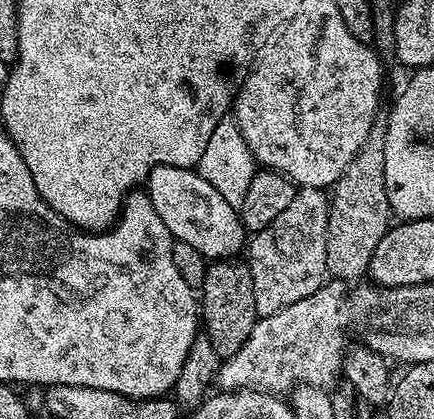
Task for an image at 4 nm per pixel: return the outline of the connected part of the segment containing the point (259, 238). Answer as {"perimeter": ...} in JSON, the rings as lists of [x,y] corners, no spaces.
{"perimeter":[[[314,187],[297,188],[294,199],[286,211],[247,242],[246,264],[254,279],[254,307],[257,318],[269,317],[290,303],[314,295],[326,284],[326,235],[328,234],[328,210],[330,197],[325,190]]]}

